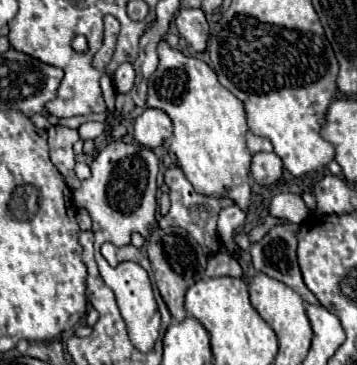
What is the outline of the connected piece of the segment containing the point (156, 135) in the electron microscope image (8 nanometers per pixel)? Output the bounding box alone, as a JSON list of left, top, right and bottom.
[133,108,173,148]

